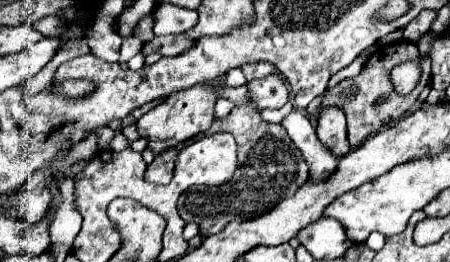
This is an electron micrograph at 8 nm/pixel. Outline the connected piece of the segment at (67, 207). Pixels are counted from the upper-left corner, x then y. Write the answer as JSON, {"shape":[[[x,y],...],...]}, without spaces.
{"shape":[[[66,174],[64,180],[60,182],[62,202],[60,202],[56,214],[52,216],[52,222],[50,222],[52,244],[72,246],[76,234],[80,232],[82,216],[80,216],[78,206],[76,206],[76,194],[74,194],[74,180],[72,178],[74,178],[72,174]]]}

